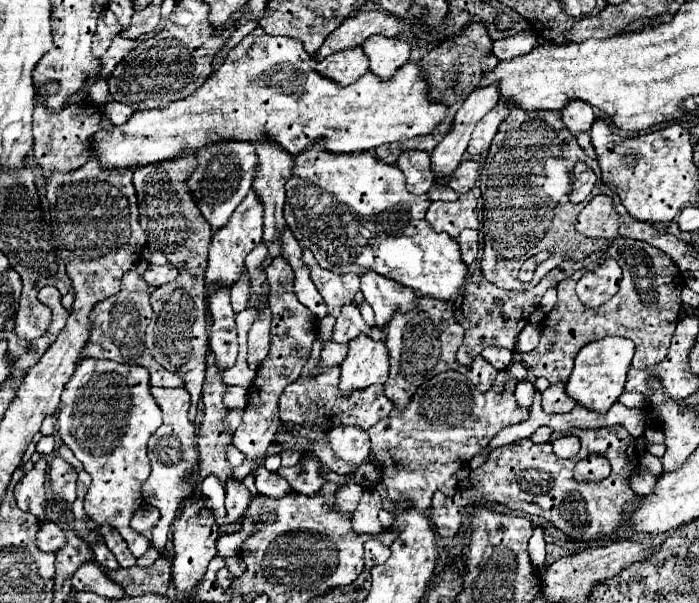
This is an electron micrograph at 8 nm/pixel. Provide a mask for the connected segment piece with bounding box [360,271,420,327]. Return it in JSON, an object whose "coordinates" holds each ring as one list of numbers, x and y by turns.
{"coordinates":[[368,271,360,277,362,281,362,293,370,307,374,309,374,321,376,327,388,325,388,321,394,317,396,311,410,311,414,305,418,305,418,293,410,291,410,287,402,287,400,283,394,283,382,275,376,275,374,271]]}

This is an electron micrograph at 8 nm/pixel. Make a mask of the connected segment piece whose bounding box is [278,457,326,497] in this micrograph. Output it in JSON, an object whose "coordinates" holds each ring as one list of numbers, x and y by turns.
{"coordinates":[[302,457,294,467,280,467,278,475,282,475,296,493,312,497,318,493,318,485,326,481,320,469,322,467,314,457]]}

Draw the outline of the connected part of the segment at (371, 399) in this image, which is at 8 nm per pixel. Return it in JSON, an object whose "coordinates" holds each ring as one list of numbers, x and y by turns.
{"coordinates":[[338,367,328,369,328,371,320,373,318,377,310,377,308,373,302,373,280,395,280,419,282,419,282,423,302,423,306,427,320,425,322,429,332,429,336,425,354,425,354,427,370,429,382,417,390,415,394,405,390,405,390,399,386,399,382,385,372,385,370,389,356,391,350,397,342,397,338,391,338,385,336,385,338,377,340,377]]}

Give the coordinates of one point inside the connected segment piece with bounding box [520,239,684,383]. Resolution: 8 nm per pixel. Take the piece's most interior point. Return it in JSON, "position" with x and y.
{"position":[645,309]}

